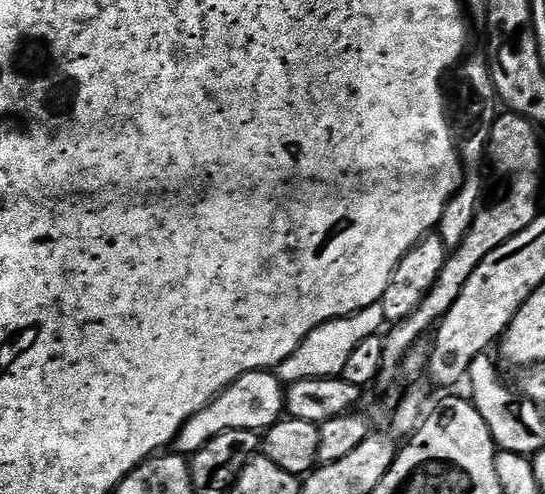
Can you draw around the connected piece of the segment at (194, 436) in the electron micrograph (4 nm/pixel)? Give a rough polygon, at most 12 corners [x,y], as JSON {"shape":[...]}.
{"shape":[[275,372],[242,375],[173,441],[179,456],[226,431],[259,434],[286,413]]}

